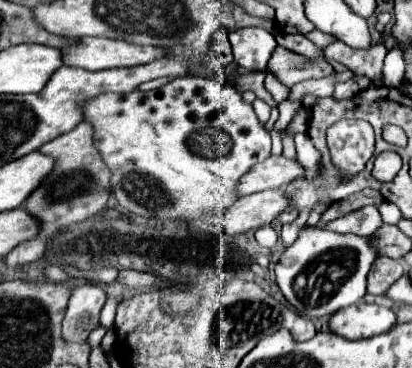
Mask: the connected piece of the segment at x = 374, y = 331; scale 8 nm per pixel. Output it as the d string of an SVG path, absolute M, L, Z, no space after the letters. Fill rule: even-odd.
M358 301L350 307L336 311L328 319L328 331L346 339L366 339L392 329L394 323L396 315L392 309Z

